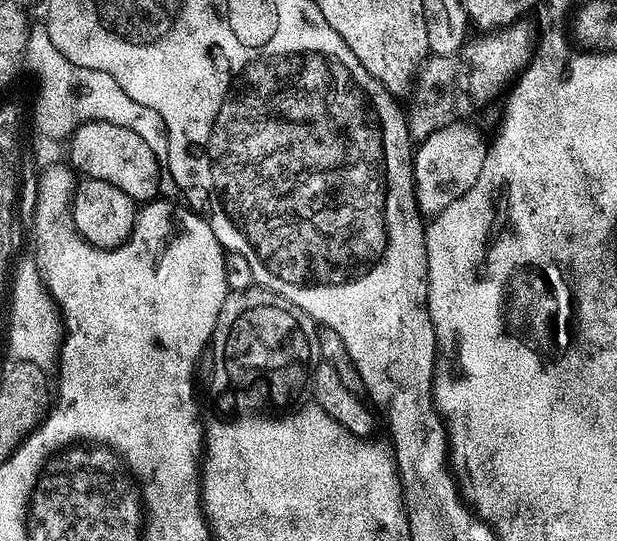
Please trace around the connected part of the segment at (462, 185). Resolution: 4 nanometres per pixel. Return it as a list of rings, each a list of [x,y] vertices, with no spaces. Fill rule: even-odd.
[[[464,120],[451,122],[446,128],[438,128],[438,132],[423,139],[415,147],[412,180],[416,183],[416,204],[421,215],[439,215],[450,204],[454,204],[454,200],[458,200],[460,196],[470,192],[470,188],[474,188],[474,180],[478,180],[478,172],[482,172],[482,164],[489,154],[489,149],[484,147],[483,136],[474,127],[467,126],[468,124]]]

